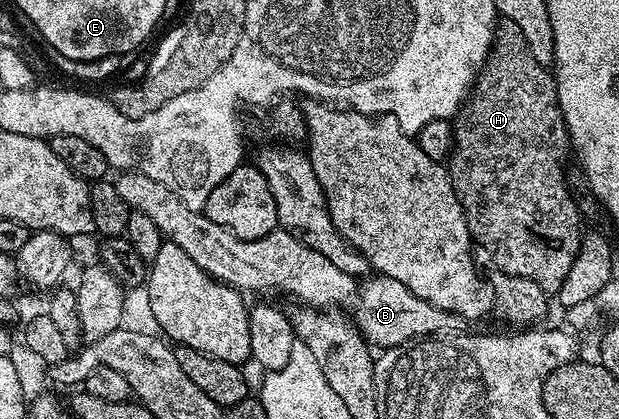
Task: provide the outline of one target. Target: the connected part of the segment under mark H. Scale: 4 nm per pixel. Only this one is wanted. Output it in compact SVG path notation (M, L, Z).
M500 19L496 23L487 60L483 64L483 69L479 71L478 76L475 78L475 87L471 89L471 95L467 97L463 107L460 108L458 116L454 117L453 127L454 144L449 155L449 175L453 190L463 207L463 213L471 231L472 241L478 247L480 244L491 255L491 260L495 263L494 267L498 271L513 274L517 278L529 278L529 282L537 282L537 286L541 286L549 294L558 293L559 288L563 285L565 274L569 274L569 266L573 266L573 258L577 258L577 250L581 246L585 235L584 221L581 219L575 205L575 199L569 192L565 180L565 165L569 160L567 152L569 156L571 135L567 133L565 118L561 114L554 75L549 71L548 65L537 62L537 58L533 58L533 54L529 54L529 42L525 42L521 29L513 22Z

